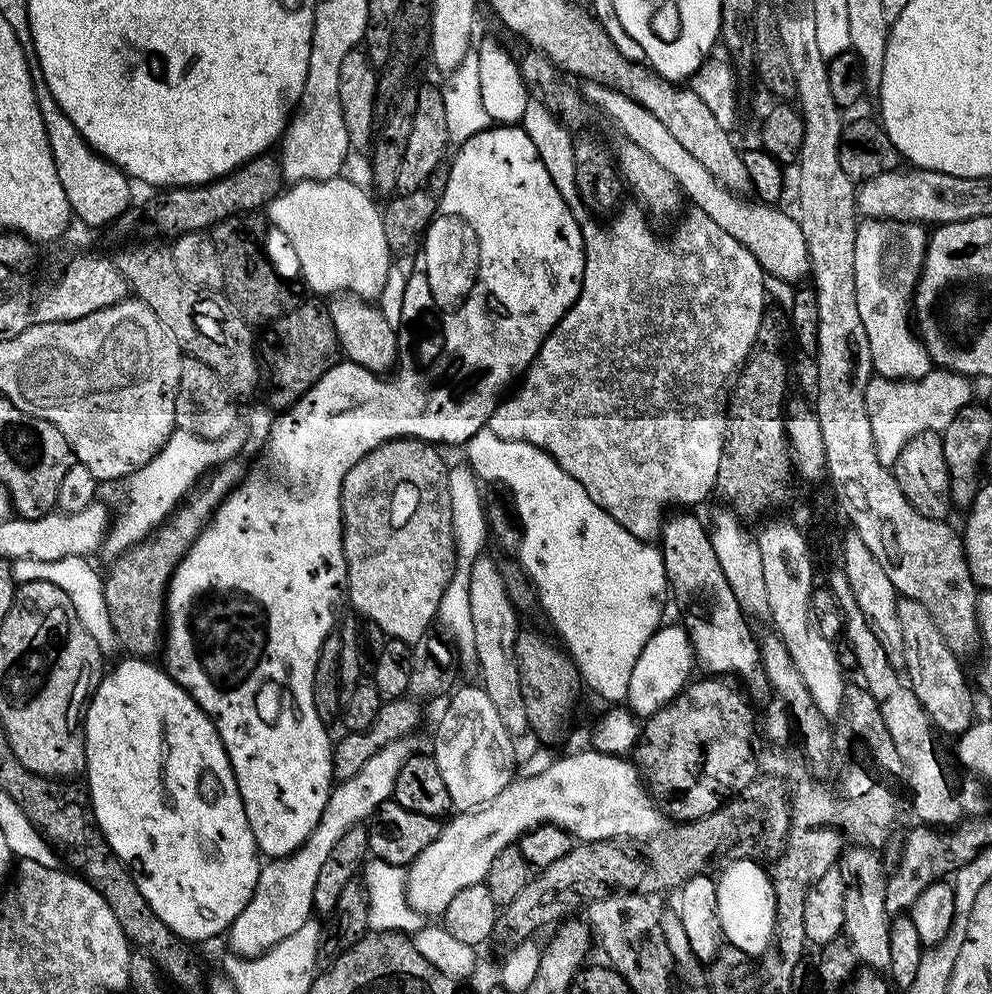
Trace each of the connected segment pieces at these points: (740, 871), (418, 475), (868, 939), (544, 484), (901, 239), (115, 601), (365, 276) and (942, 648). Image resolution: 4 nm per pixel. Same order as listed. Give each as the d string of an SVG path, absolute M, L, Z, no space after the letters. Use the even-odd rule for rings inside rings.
M741 858L739 860L733 860L723 869L725 870L720 876L717 875L716 886L717 886L717 896L718 896L718 913L720 913L721 930L723 931L725 941L732 944L739 950L744 950L746 954L752 956L753 958L763 957L764 953L772 947L773 939L776 935L776 898L774 896L774 890L772 889L772 877L766 871L765 865L763 863L757 862L751 858Z
M411 438L388 440L385 444L379 444L377 448L370 450L370 454L366 454L358 462L354 462L354 466L350 466L350 474L346 474L346 478L342 482L340 505L344 511L344 553L348 567L347 603L352 603L357 608L355 611L363 619L378 622L378 626L382 626L382 630L389 638L401 640L410 646L416 644L418 638L429 635L431 628L428 627L434 624L437 619L442 594L446 594L446 586L456 572L456 539L454 538L454 522L452 521L454 492L450 487L449 465L444 465L440 452L441 449L437 445L427 440L413 440Z
M852 846L843 853L842 864L850 873L850 880L856 885L844 893L844 930L856 951L857 957L868 956L867 967L872 970L888 970L892 966L890 930L892 920L886 910L886 888L889 873L884 871L884 862L879 851L863 846ZM852 871L852 876L851 872Z
M486 427L468 440L466 451L467 467L481 481L497 480L505 484L500 486L510 493L521 530L519 567L538 593L538 604L544 607L545 614L552 619L557 632L555 635L575 662L583 683L587 687L589 684L604 700L627 701L634 662L638 662L642 646L650 642L665 619L664 599L670 596L670 589L663 551L655 543L639 540L630 534L630 530L610 518L610 514L606 514L606 510L602 510L602 506L598 506L594 498L586 494L582 482L578 482L578 478L570 478L570 474L558 466L556 459L538 446L530 442L498 438L494 430Z
M864 218L859 221L854 242L854 286L856 287L856 301L858 314L862 318L862 326L866 326L866 338L870 338L870 354L872 355L873 369L887 380L920 380L933 367L932 359L928 357L919 335L914 334L910 327L910 301L916 290L916 281L920 278L920 269L924 266L924 255L928 249L929 229L925 225L917 224L915 220L874 220Z
M233 458L227 464L211 469L159 528L111 561L112 569L108 576L106 572L102 580L104 597L119 647L128 651L125 653L136 658L152 658L155 652L157 655L166 632L164 598L168 595L168 578L178 562L188 553L205 524L211 520L216 507L244 479L246 468L238 461L239 459Z
M301 180L285 187L280 195L267 205L266 216L280 227L280 232L288 236L292 252L300 263L304 280L316 292L327 294L351 294L361 300L375 301L386 282L387 270L394 264L388 251L384 217L381 209L352 180Z
M900 598L897 599L896 609L898 622L902 625L906 680L912 685L918 702L922 702L941 733L959 734L967 731L974 723L974 715L972 716L972 692L960 669L961 661L948 648L938 626L934 626L934 618L930 618L930 610L926 610L922 602Z

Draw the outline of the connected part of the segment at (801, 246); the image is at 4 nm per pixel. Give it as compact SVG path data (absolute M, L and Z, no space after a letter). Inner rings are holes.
M593 80L581 83L580 93L589 105L601 108L623 131L623 137L636 146L640 146L650 158L654 159L661 167L665 167L670 175L678 182L681 193L691 201L690 204L702 210L708 218L713 219L718 226L730 234L732 238L742 242L750 254L764 269L769 277L777 276L780 280L800 280L809 275L808 247L806 238L802 238L802 226L795 215L787 216L780 206L773 206L763 202L753 202L742 197L739 193L730 191L721 186L708 171L702 162L695 160L681 145L675 141L670 130L659 122L650 111L634 102L628 95L622 94L613 88ZM752 203L752 204L751 204Z

